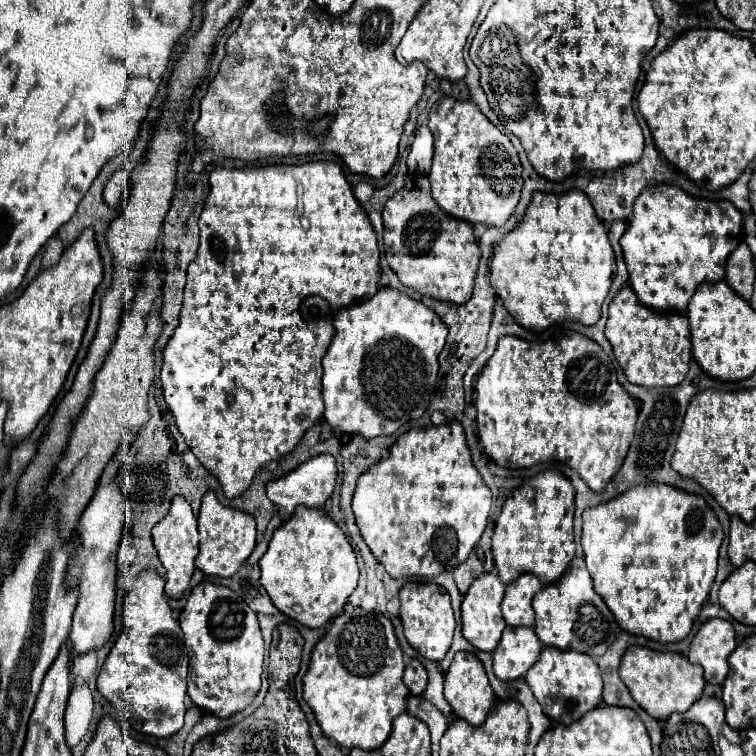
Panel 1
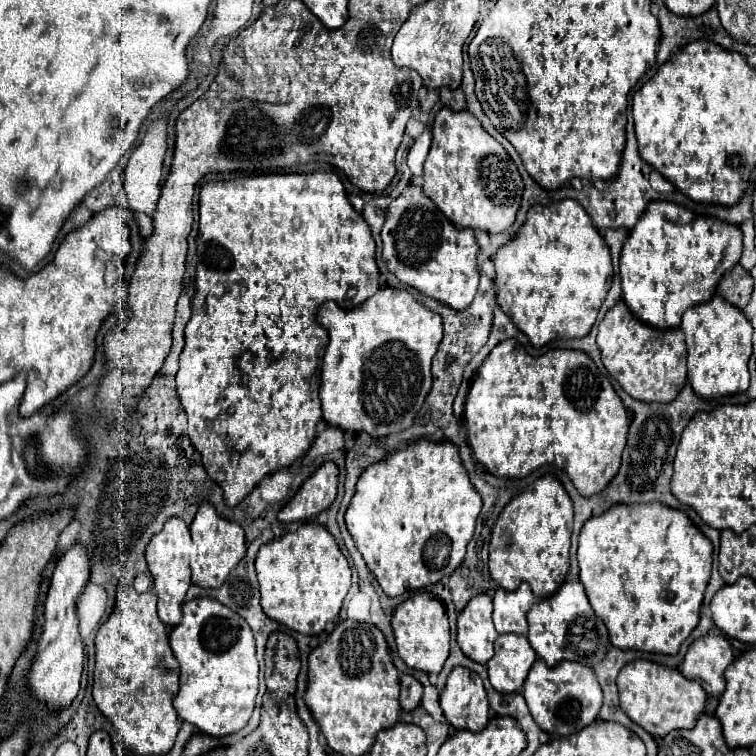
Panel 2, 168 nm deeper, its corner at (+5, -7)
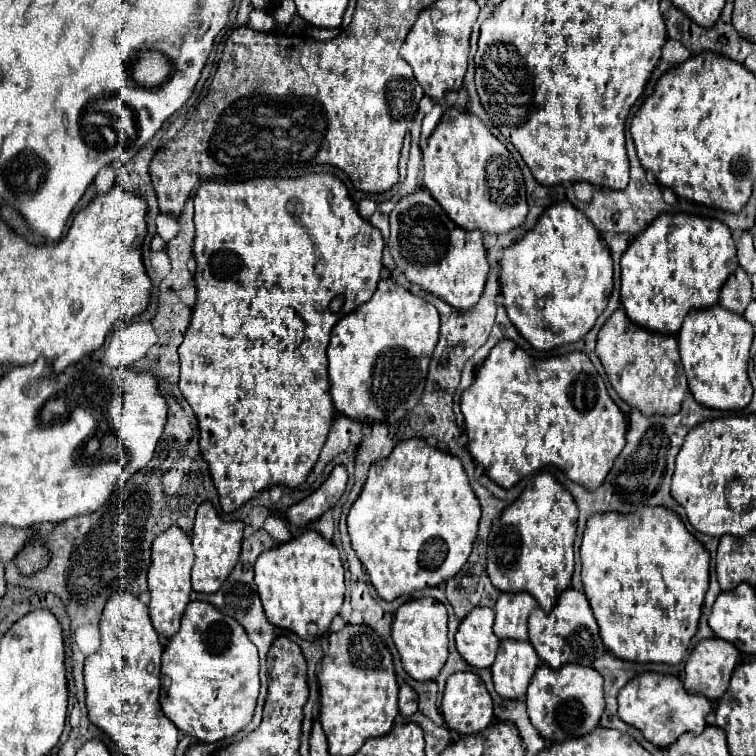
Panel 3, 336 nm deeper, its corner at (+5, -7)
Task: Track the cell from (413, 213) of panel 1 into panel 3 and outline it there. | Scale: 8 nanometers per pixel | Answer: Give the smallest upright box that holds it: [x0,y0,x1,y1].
[387,187,489,311]

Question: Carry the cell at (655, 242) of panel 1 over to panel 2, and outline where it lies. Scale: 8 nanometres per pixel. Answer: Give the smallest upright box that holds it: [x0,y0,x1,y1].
[621,201,743,331]

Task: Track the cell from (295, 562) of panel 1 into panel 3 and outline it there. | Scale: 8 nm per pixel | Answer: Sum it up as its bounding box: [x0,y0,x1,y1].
[255,531,345,641]

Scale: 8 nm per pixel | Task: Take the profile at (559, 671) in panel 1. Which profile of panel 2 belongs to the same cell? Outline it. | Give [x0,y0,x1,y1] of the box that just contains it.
[523,659,603,737]

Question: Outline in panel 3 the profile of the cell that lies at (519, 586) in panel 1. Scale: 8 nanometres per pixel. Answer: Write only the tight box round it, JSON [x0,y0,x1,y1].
[495,593,537,639]

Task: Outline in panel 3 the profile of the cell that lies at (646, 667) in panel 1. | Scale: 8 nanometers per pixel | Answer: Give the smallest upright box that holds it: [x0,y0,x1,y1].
[619,673,711,747]

